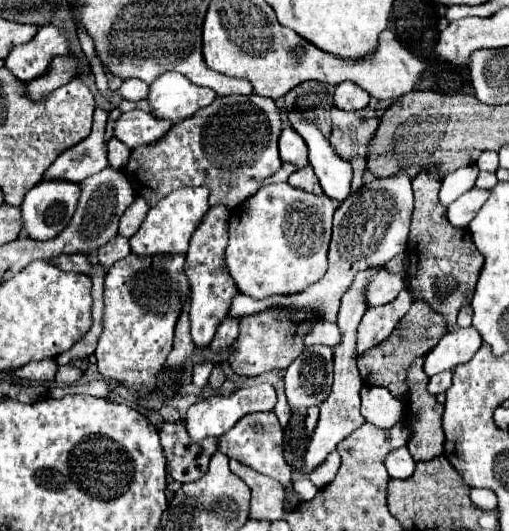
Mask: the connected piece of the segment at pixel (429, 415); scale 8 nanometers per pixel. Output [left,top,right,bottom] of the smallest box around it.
[404,357,444,461]

